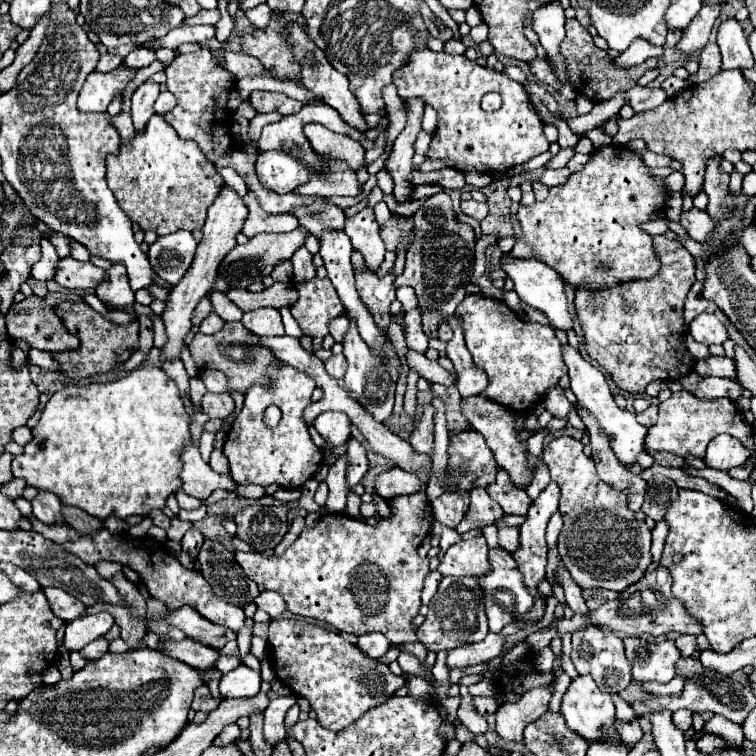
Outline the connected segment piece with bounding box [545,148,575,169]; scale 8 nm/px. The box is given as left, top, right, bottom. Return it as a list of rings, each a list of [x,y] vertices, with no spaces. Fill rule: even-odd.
[[[574,148],[560,149],[560,151],[545,165],[545,168],[557,169],[564,167],[574,154]]]

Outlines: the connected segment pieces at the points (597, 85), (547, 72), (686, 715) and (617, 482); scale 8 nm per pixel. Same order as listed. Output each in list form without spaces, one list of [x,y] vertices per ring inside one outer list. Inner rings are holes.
[[[575,18],[573,20],[567,20],[567,36],[565,36],[563,44],[561,44],[561,50],[563,50],[563,56],[567,60],[567,70],[569,70],[571,84],[575,86],[575,90],[581,96],[587,96],[593,102],[609,100],[617,92],[625,92],[625,90],[633,88],[637,84],[637,80],[647,70],[657,68],[657,58],[649,58],[643,64],[633,66],[633,68],[627,68],[627,70],[625,68],[615,68],[611,56],[605,50],[596,47],[593,36]]]
[[[535,58],[533,62],[529,62],[531,66],[531,72],[541,80],[545,82],[547,86],[559,86],[559,82],[555,82],[555,74],[551,74],[551,66],[547,62],[547,58]]]
[[[677,710],[673,712],[673,724],[679,728],[679,730],[689,730],[691,728],[691,712],[689,710]]]
[[[577,406],[581,412],[581,420],[587,426],[587,432],[591,436],[591,446],[593,446],[593,462],[597,466],[597,476],[603,478],[603,482],[611,484],[615,490],[623,492],[627,498],[627,506],[633,512],[639,512],[643,504],[643,494],[645,494],[645,480],[631,474],[629,468],[619,466],[615,462],[615,456],[611,454],[611,448],[607,446],[605,434],[599,430],[599,424],[595,418],[591,418],[581,406]]]

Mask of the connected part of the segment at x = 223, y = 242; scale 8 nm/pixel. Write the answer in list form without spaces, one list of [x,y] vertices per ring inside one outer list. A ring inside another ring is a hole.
[[[223,184],[219,196],[215,198],[215,202],[211,204],[211,208],[207,212],[207,220],[203,224],[203,240],[199,242],[195,262],[191,264],[191,270],[187,270],[187,274],[179,280],[179,284],[171,288],[169,300],[165,302],[165,312],[161,314],[161,318],[165,322],[165,332],[167,332],[167,342],[161,348],[161,356],[167,362],[173,362],[173,360],[181,358],[181,352],[185,348],[183,340],[185,340],[187,332],[191,330],[191,314],[193,314],[195,306],[199,304],[199,300],[211,290],[219,262],[235,248],[235,244],[237,244],[235,236],[241,232],[247,214],[249,212],[247,212],[247,206],[245,206],[243,198],[229,184]]]

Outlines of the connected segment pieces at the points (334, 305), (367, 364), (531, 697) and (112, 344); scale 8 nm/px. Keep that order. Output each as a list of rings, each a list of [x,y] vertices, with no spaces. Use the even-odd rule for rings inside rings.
[[[313,278],[309,282],[295,284],[299,298],[291,306],[293,318],[299,322],[305,336],[327,336],[329,322],[343,316],[343,304],[335,298],[335,288],[329,278]]]
[[[355,326],[349,328],[347,338],[343,340],[343,354],[347,358],[347,372],[343,376],[347,390],[369,414],[373,414],[373,418],[377,422],[381,422],[381,424],[387,422],[387,418],[391,416],[391,410],[393,410],[393,400],[395,400],[395,384],[397,384],[395,370],[391,370],[389,366],[383,366],[383,362],[379,362],[379,358],[375,358],[371,354],[371,350],[363,342],[363,338],[359,338],[359,332],[355,330]]]
[[[555,678],[547,686],[527,690],[517,702],[501,704],[497,710],[497,734],[505,740],[523,740],[523,728],[547,712]]]
[[[61,302],[57,306],[57,314],[63,320],[65,328],[81,340],[79,348],[73,352],[53,354],[55,360],[61,364],[61,372],[65,372],[67,376],[91,376],[91,374],[107,372],[113,366],[125,362],[137,350],[137,336],[139,336],[139,324],[137,322],[127,324],[127,326],[117,326],[117,324],[105,320],[99,312],[95,312],[85,302],[79,302],[79,304]]]

